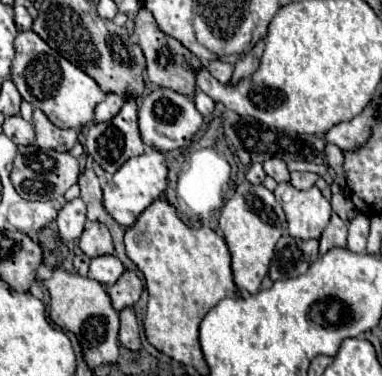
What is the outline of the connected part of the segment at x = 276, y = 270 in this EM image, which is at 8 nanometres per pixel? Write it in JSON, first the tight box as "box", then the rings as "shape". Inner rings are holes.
{"box":[270,236,318,278],"shape":[[[282,236],[276,244],[274,258],[270,264],[270,278],[296,278],[306,274],[312,262],[318,260],[318,240],[298,240],[292,236]]]}

